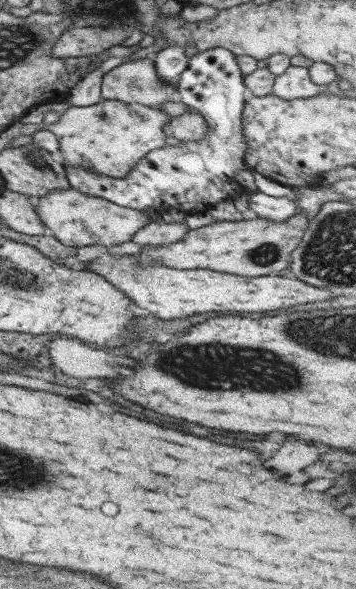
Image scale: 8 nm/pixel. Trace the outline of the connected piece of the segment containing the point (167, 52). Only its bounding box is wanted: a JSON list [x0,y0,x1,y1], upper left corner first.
[154,45,188,85]

